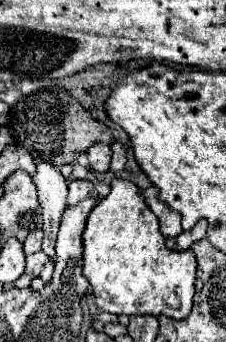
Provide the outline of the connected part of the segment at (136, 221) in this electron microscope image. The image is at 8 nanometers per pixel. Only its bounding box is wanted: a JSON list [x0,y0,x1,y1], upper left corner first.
[84,178,196,318]

